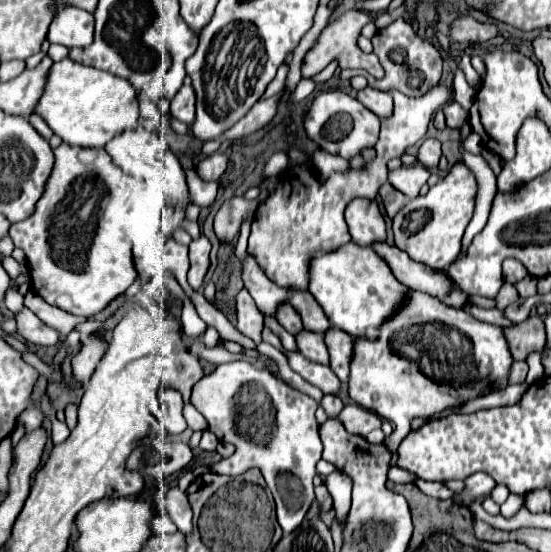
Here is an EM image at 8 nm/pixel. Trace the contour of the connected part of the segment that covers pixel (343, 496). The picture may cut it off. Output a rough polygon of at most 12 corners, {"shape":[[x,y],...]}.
{"shape":[[342,472],[324,478],[334,498],[334,510],[344,524],[350,508],[352,480]]}

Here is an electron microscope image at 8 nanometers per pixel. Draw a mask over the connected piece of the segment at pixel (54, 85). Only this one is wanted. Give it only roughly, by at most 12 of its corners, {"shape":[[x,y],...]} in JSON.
{"shape":[[72,58],[36,114],[82,148],[140,126],[134,86]]}

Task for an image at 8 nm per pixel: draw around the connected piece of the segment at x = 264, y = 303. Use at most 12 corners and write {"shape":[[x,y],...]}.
{"shape":[[248,256],[244,284],[258,310],[276,318],[290,292]]}

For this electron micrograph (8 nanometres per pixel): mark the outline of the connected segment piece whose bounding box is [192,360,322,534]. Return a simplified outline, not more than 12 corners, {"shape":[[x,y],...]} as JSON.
{"shape":[[250,362],[220,364],[192,392],[260,468],[284,534],[316,502],[318,402]]}

